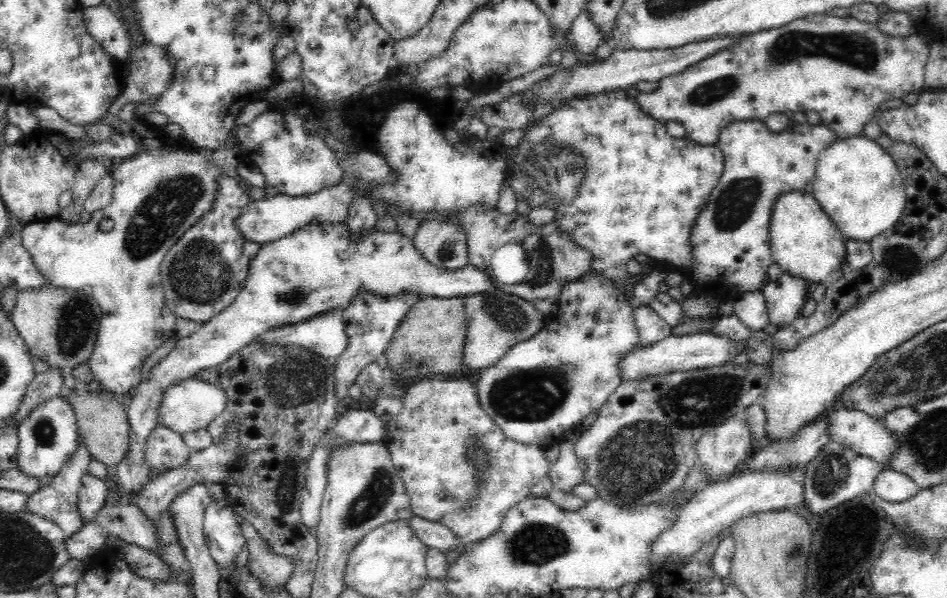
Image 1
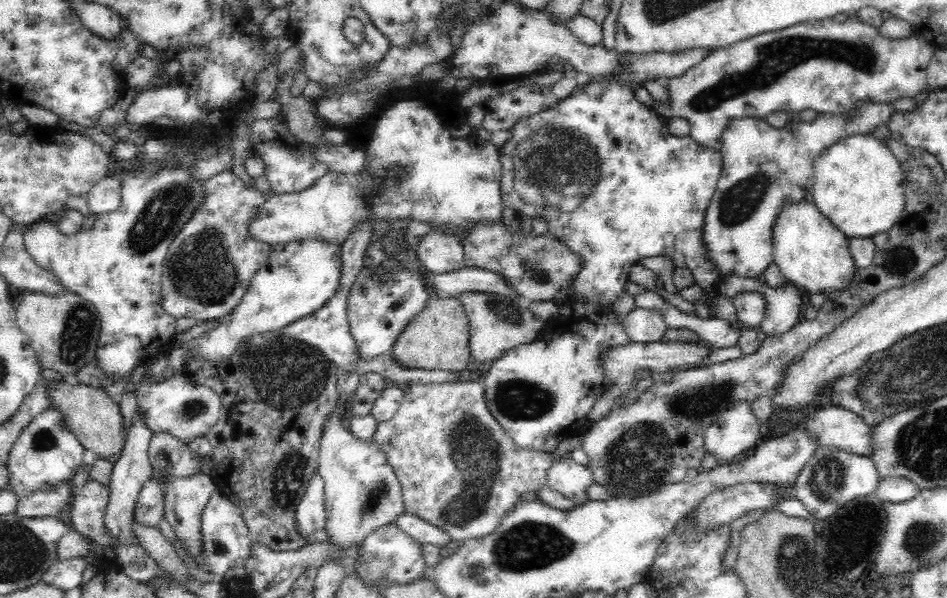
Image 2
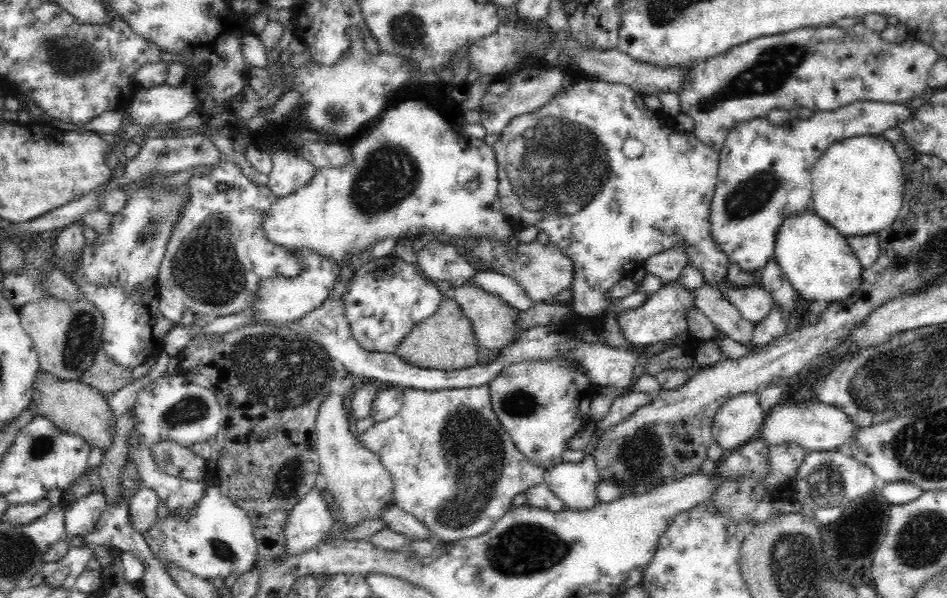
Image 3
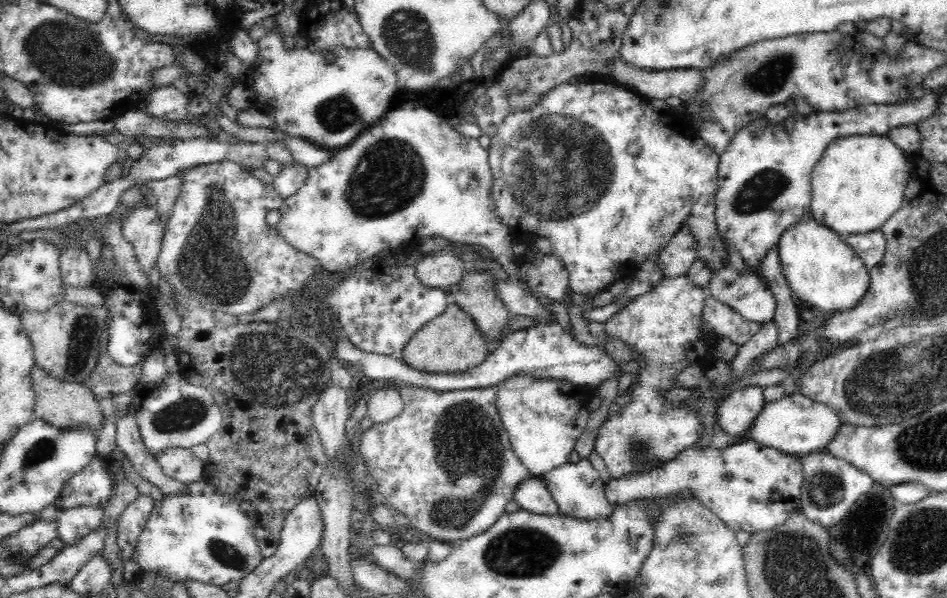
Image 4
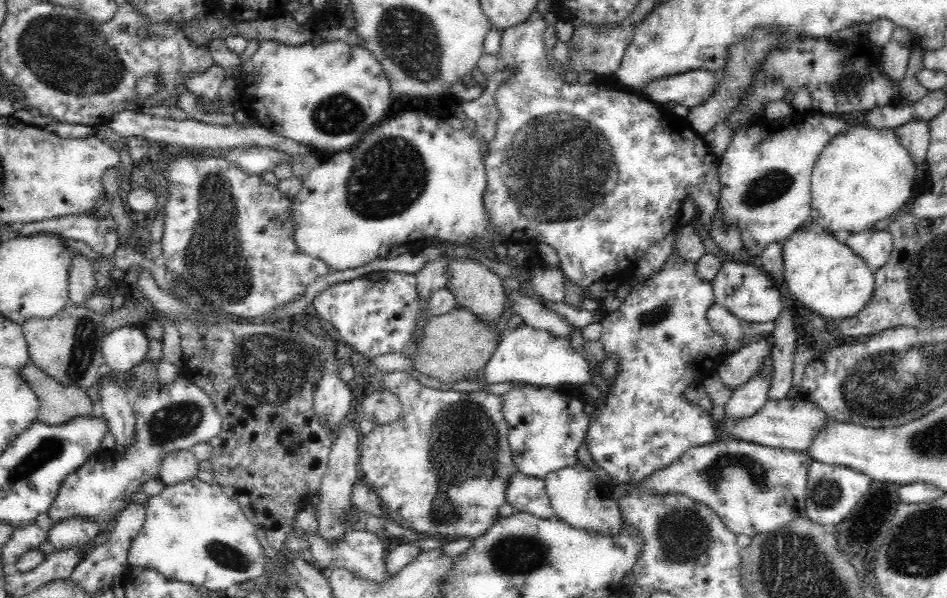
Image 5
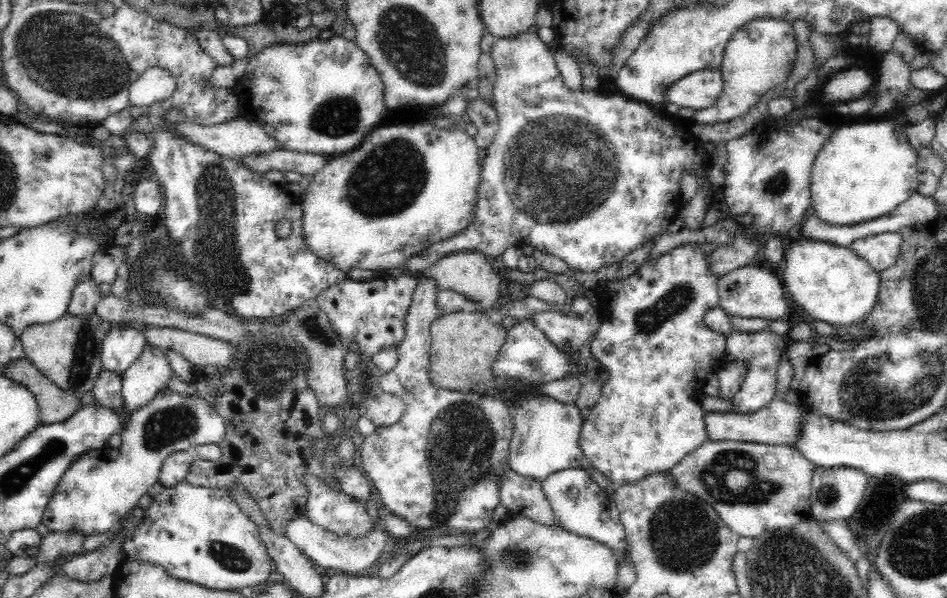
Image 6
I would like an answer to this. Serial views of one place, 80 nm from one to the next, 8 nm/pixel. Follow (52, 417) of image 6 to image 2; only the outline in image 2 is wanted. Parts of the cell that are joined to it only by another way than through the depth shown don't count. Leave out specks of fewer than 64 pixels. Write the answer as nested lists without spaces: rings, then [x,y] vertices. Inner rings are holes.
[[[52,379],[45,382],[48,385],[48,399],[50,399],[48,407],[60,413],[62,425],[76,435],[91,455],[98,459],[104,458],[109,462],[117,460],[121,455],[125,436],[122,434],[122,415],[120,415],[119,405],[116,405],[114,393],[82,383],[70,383],[68,379]]]

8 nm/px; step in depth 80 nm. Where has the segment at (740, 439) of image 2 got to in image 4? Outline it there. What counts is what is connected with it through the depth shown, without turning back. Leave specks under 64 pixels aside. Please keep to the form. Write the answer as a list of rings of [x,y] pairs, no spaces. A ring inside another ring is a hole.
[[[757,384],[747,385],[728,395],[720,405],[717,414],[720,428],[724,428],[730,436],[745,437],[756,416],[766,404],[763,390],[764,388]]]

